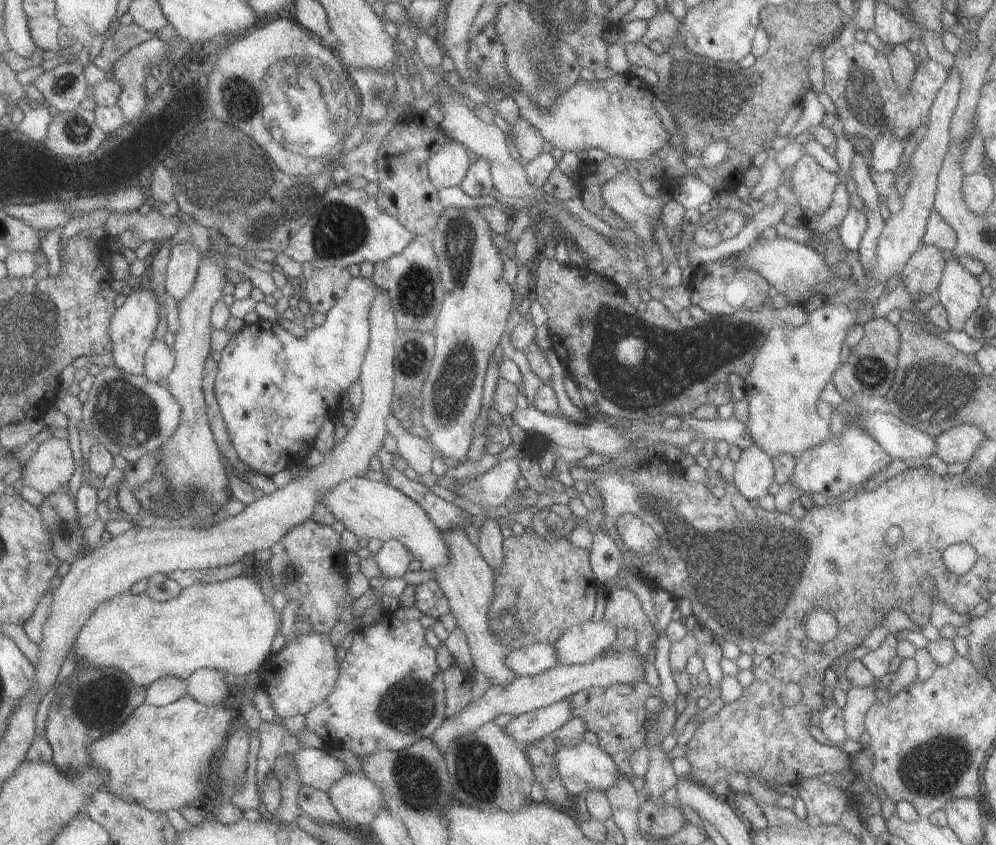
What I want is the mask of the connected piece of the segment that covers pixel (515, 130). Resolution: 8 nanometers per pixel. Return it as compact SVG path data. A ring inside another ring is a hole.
M519 116L511 125L511 131L513 143L520 153L522 162L530 162L543 152L544 144L546 144L545 138L534 125L528 124L526 119Z

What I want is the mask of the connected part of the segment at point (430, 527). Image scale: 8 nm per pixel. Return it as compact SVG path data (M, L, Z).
M354 477L343 480L323 496L322 503L330 508L337 520L346 524L346 528L358 538L367 538L368 540L377 538L384 542L392 539L401 540L405 545L408 545L408 548L412 549L416 559L422 560L424 570L434 570L436 567L444 566L450 560L447 540L440 528L430 518L428 511L419 502L386 480L374 481L369 477Z

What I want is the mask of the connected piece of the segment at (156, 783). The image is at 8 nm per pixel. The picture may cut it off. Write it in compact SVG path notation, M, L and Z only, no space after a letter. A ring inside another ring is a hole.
M188 694L169 705L151 705L147 702L117 731L107 734L90 747L93 764L107 771L105 788L122 800L138 803L153 811L184 808L198 796L206 794L210 763L218 750L226 746L236 726L237 713L224 707L211 707Z

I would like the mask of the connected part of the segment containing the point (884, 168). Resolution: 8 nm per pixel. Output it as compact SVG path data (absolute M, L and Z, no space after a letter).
M884 131L871 146L871 170L874 173L885 173L898 168L905 142L897 139L891 131Z

